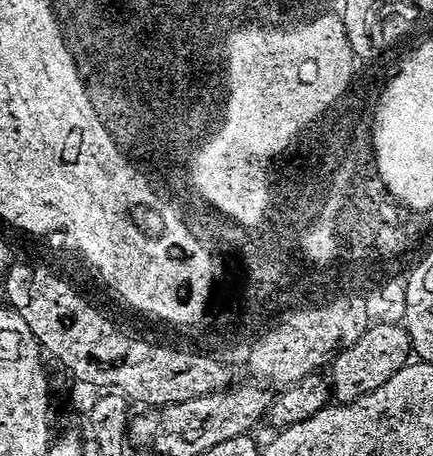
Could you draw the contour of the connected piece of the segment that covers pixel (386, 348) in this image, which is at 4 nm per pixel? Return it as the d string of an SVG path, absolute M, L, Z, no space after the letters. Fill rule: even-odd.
M379 322L368 325L365 333L349 348L345 348L335 355L329 363L329 385L336 403L352 402L369 392L373 388L381 388L389 376L407 365L411 341L407 339L407 327L395 322Z

